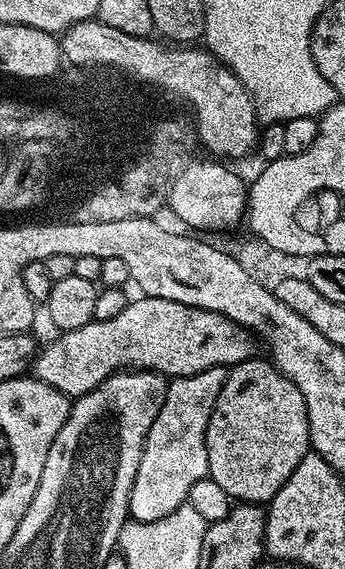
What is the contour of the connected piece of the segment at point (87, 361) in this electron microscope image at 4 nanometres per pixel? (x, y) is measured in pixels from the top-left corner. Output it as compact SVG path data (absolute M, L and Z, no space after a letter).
M142 295L140 299L130 299L125 309L115 314L115 318L94 319L87 326L79 326L79 330L54 335L54 340L36 353L31 364L32 375L47 382L47 386L53 386L64 396L76 398L95 390L95 386L99 386L113 373L122 370L144 370L158 373L165 378L176 378L199 374L208 368L228 370L234 364L241 364L254 355L254 341L250 333L238 324L231 323L225 316L183 306L181 302L171 302L167 298Z

